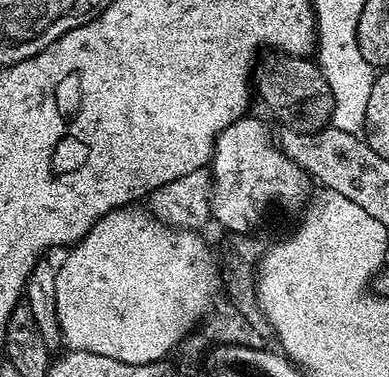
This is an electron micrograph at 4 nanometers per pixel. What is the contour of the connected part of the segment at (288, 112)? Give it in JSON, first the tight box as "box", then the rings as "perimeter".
{"box":[254,52,334,134],"perimeter":[[[272,52],[268,58],[259,63],[254,74],[254,90],[260,93],[268,110],[289,130],[301,130],[303,134],[313,134],[315,130],[325,129],[331,123],[334,112],[334,96],[330,92],[330,84],[326,84],[326,76],[322,76],[319,65],[311,57],[294,58],[279,52]]]}

